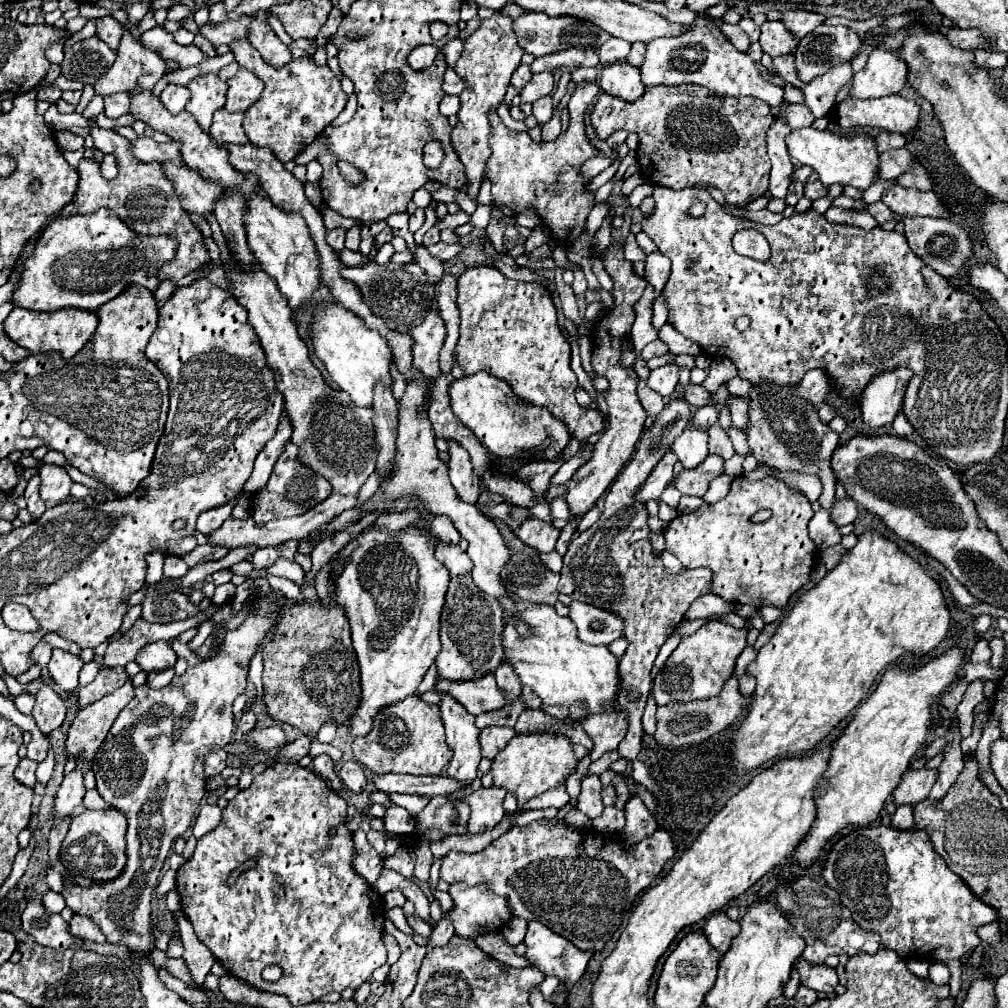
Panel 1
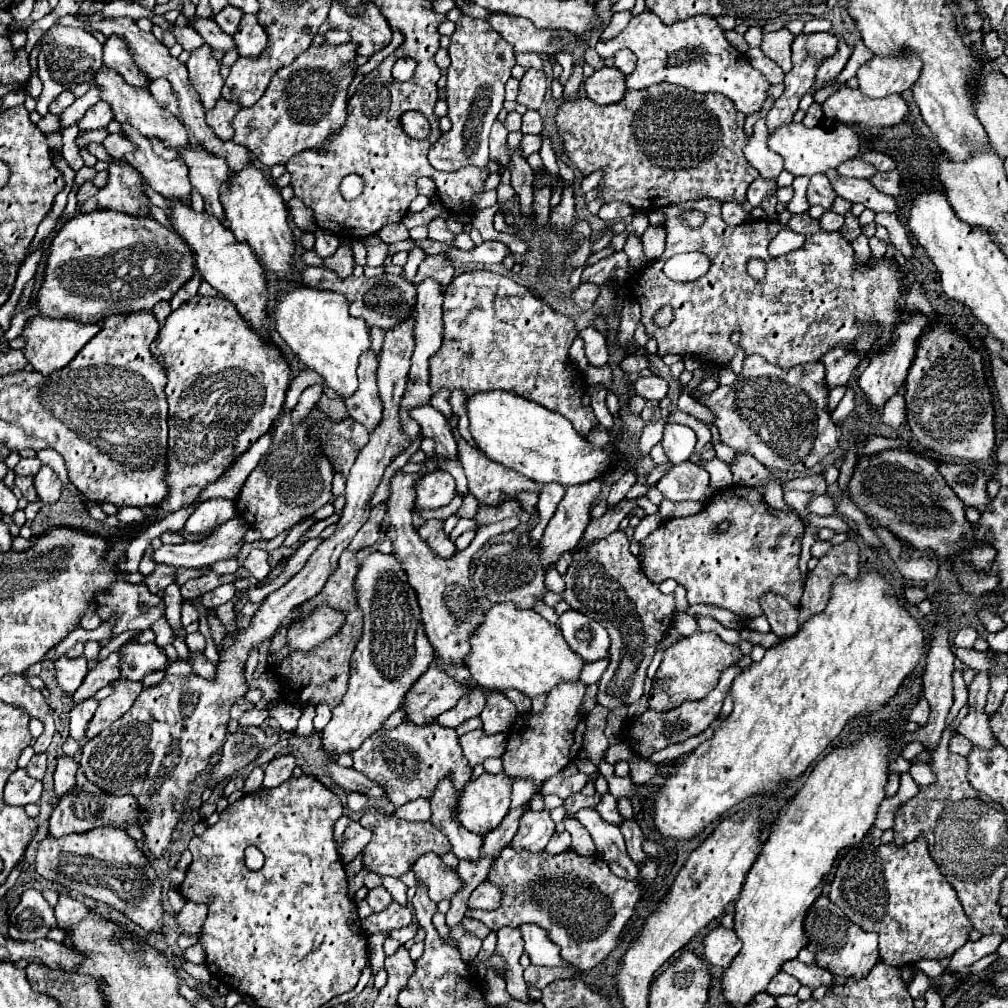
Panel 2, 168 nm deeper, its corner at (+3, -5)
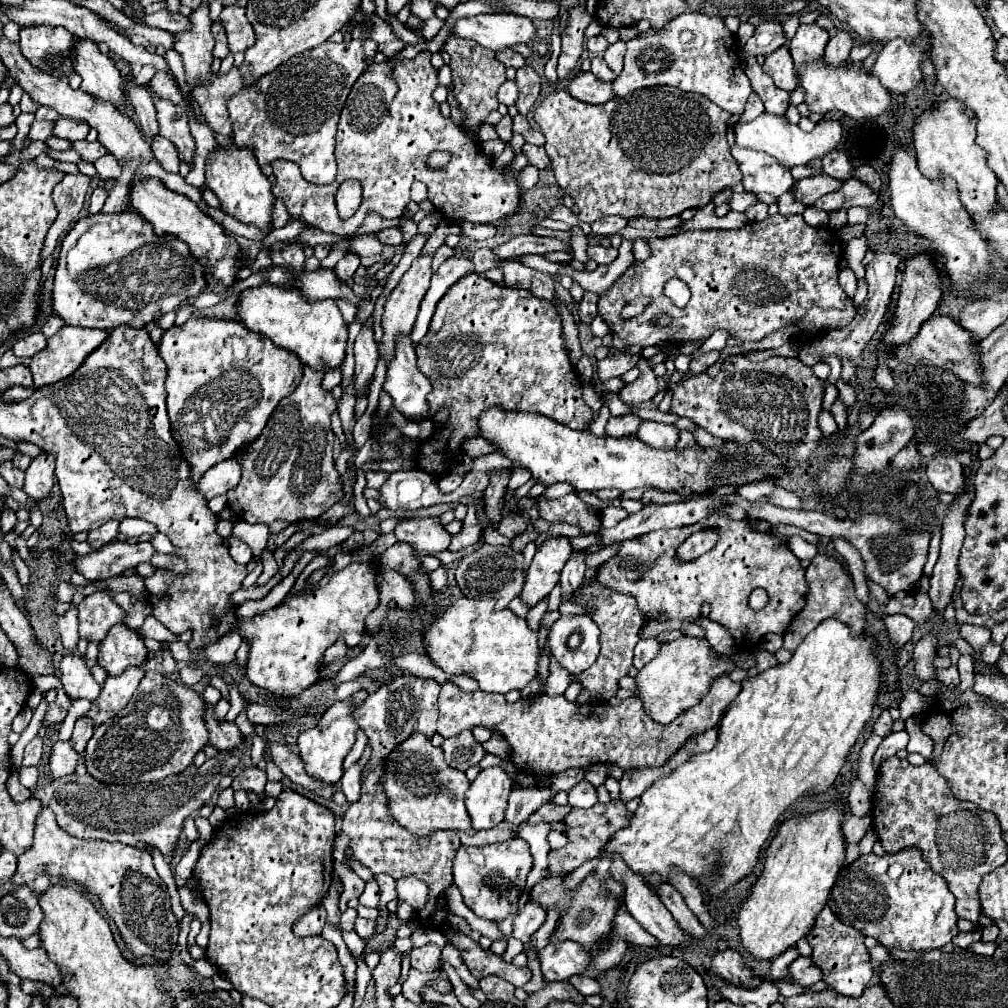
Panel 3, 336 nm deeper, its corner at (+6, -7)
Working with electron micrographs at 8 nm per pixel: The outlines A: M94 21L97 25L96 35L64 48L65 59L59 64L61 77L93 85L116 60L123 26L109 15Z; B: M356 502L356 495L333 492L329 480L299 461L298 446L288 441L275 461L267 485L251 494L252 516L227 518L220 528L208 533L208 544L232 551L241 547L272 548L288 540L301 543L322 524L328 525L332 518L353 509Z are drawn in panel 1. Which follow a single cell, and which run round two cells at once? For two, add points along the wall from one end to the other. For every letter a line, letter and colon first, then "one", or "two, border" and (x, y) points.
A: two, border (96, 36), (106, 43), (116, 52)
B: two, border (332, 491), (315, 506), (297, 515), (278, 517), (259, 524), (252, 516)

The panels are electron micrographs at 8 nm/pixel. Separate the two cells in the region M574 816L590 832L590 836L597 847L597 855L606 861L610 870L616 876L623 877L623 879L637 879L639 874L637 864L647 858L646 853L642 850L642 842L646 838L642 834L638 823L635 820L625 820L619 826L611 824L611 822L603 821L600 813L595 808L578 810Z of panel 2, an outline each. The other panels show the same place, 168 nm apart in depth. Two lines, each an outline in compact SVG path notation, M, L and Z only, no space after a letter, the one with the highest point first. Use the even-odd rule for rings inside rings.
M595 808L578 810L574 816L590 832L597 847L597 855L606 861L610 870L623 879L637 879L639 874L637 863L629 857L624 837L618 826L603 821Z
M625 820L618 829L622 832L624 837L628 854L631 859L638 864L638 862L645 861L646 853L642 850L642 842L645 841L645 835L642 834L640 826L635 820Z

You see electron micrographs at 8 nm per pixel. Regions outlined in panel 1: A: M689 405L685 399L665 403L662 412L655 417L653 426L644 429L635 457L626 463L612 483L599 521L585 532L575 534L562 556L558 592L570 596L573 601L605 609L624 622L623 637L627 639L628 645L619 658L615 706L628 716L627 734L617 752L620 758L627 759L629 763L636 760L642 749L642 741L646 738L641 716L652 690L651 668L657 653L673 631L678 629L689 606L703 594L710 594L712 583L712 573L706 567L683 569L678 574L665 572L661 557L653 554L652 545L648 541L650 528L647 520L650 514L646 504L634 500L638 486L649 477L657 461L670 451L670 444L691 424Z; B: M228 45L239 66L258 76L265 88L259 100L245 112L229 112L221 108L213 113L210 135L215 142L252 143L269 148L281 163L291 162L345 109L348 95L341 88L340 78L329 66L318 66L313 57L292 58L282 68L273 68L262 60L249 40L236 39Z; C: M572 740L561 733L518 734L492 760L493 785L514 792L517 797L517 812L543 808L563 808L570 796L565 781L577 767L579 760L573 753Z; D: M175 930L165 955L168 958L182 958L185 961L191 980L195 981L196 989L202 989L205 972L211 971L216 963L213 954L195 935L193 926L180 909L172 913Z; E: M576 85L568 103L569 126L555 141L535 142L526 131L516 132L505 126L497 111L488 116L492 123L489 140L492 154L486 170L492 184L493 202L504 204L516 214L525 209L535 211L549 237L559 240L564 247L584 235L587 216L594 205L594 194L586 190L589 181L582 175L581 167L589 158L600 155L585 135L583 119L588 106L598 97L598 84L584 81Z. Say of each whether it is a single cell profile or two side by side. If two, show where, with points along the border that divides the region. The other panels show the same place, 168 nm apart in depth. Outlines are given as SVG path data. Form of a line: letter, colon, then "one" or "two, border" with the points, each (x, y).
A: one
B: two, border (244, 112), (241, 126), (249, 142)
C: two, border (564, 781), (541, 793), (518, 805)
D: two, border (174, 912), (180, 941), (184, 949), (182, 957)
E: one

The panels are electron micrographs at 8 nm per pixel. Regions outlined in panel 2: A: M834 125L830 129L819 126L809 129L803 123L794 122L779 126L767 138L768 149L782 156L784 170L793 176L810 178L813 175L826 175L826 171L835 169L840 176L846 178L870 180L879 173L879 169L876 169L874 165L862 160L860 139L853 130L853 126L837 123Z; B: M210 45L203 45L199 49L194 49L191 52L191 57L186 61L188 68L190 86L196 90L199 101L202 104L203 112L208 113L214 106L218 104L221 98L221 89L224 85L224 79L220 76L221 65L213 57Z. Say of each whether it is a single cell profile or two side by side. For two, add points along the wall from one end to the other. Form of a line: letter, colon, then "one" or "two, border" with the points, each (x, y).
A: two, border (860, 158), (854, 157), (847, 160), (837, 170)
B: one

